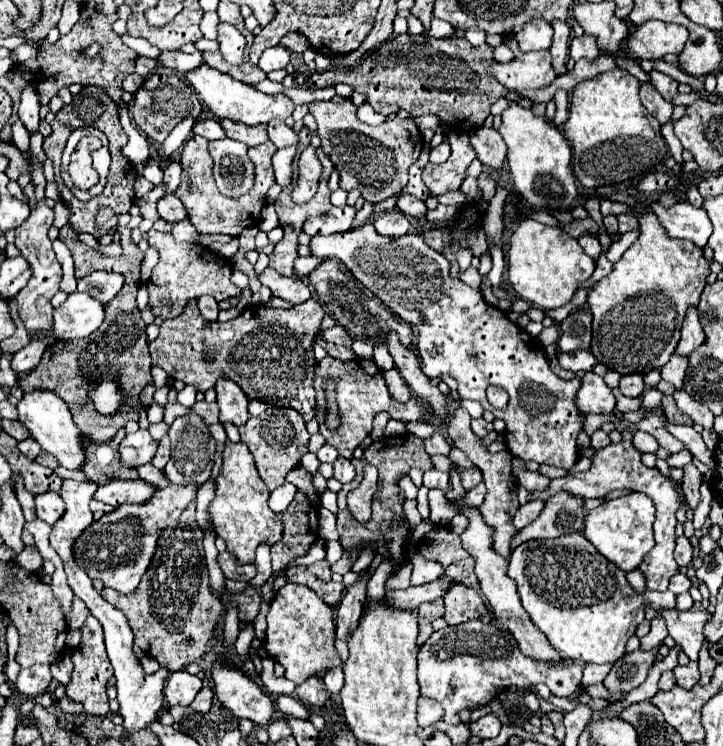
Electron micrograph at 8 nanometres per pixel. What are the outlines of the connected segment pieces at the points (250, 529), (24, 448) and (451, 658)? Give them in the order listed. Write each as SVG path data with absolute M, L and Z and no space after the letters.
M231 440L225 442L223 464L215 484L217 484L215 500L209 506L215 532L227 542L227 550L237 556L239 564L247 564L249 560L253 562L255 548L261 542L275 544L281 540L283 524L277 518L277 514L267 506L269 490L261 482L253 454L249 452L249 448L245 448L243 442L231 442Z
M25 438L23 442L19 442L19 450L27 456L27 458L35 458L39 452L41 452L41 446L37 444L37 440L33 440L33 438Z
M471 620L459 626L447 626L445 630L433 632L431 638L419 648L417 662L421 696L431 698L443 706L443 722L447 724L461 724L461 710L485 706L491 698L495 698L509 686L529 690L531 686L543 682L555 696L565 698L575 692L577 684L581 682L583 670L571 660L567 660L563 666L535 662L519 652L517 642L513 640L509 630L499 624L483 624L479 620Z

